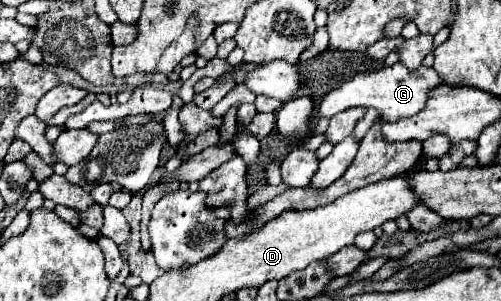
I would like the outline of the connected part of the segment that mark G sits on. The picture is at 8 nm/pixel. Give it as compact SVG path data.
M394 64L376 72L368 72L368 74L358 74L354 76L350 82L344 82L342 86L334 88L328 92L328 96L322 100L322 108L320 112L326 114L326 118L330 120L332 116L336 116L338 112L344 112L352 106L364 106L364 108L376 108L380 110L380 118L384 122L396 122L400 118L406 116L414 116L416 112L420 112L430 96L430 90L444 86L444 78L434 70L434 68L426 68L420 66L414 72L408 72L402 64Z

